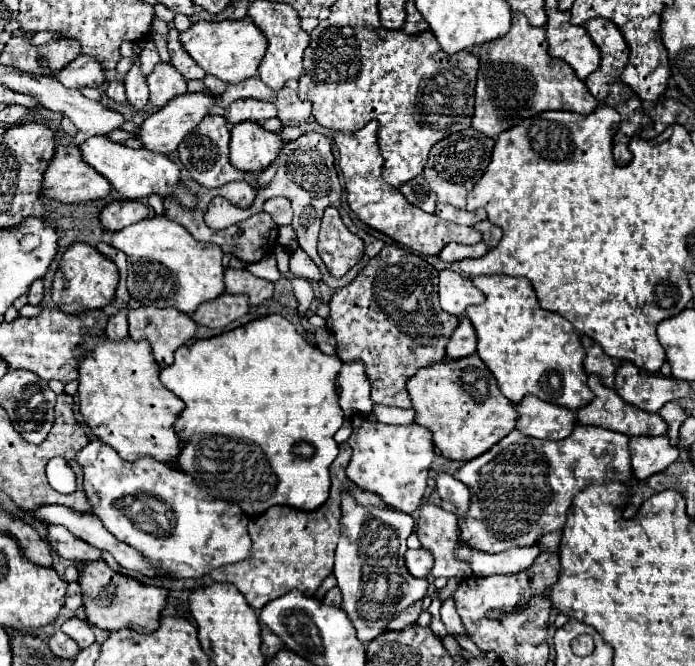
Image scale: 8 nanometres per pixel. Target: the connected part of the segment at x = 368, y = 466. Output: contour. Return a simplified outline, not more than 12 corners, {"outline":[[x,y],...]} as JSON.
{"outline":[[353,417],[347,477],[415,513],[431,431]]}

